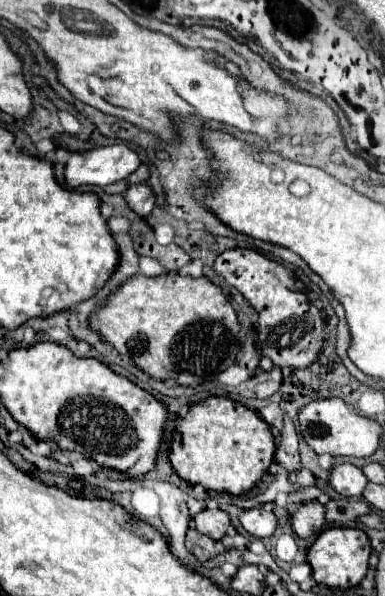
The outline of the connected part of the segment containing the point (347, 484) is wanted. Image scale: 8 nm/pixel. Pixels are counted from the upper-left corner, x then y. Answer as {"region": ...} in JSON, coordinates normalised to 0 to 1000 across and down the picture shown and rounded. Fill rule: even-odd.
{"region":[[[912,777],[865,780],[855,797],[855,814],[891,834],[938,834],[943,817],[953,814],[953,800],[943,790]]]}

